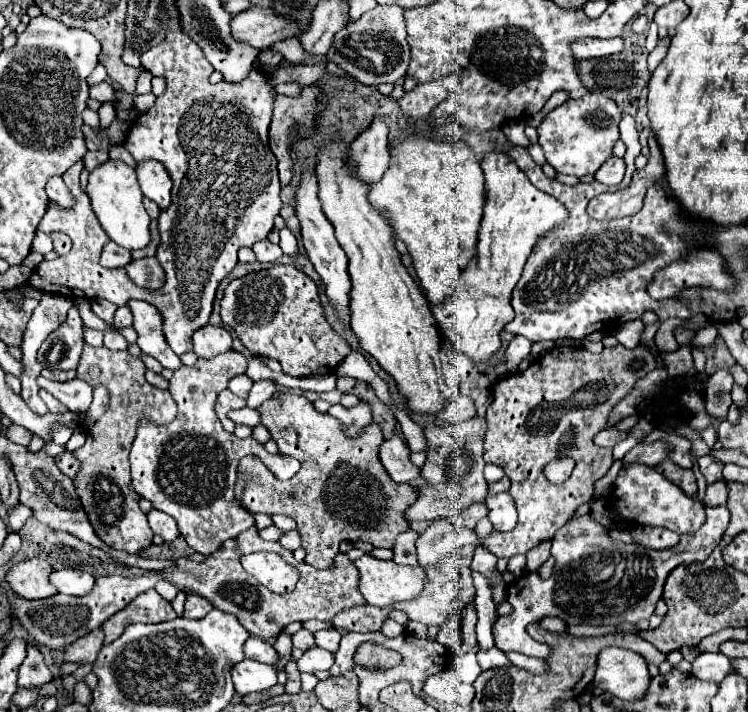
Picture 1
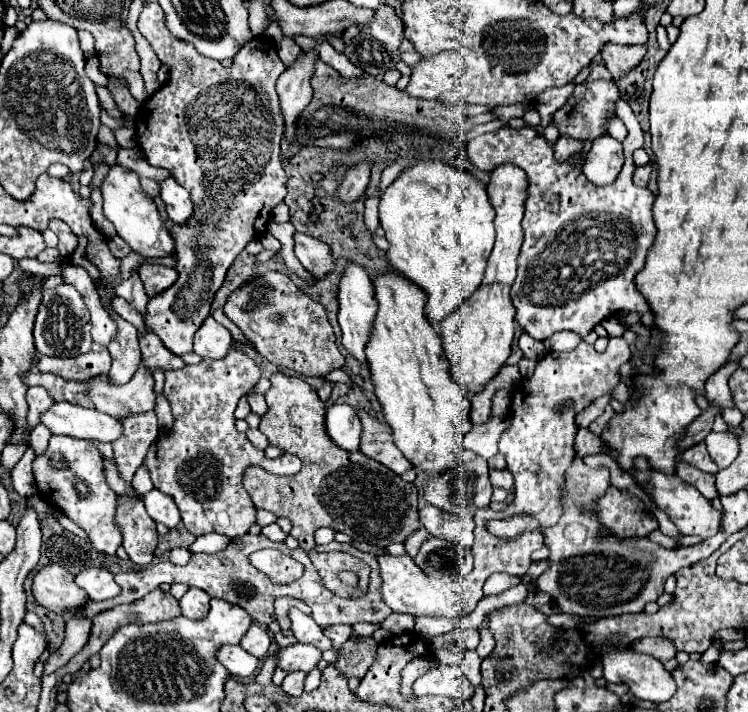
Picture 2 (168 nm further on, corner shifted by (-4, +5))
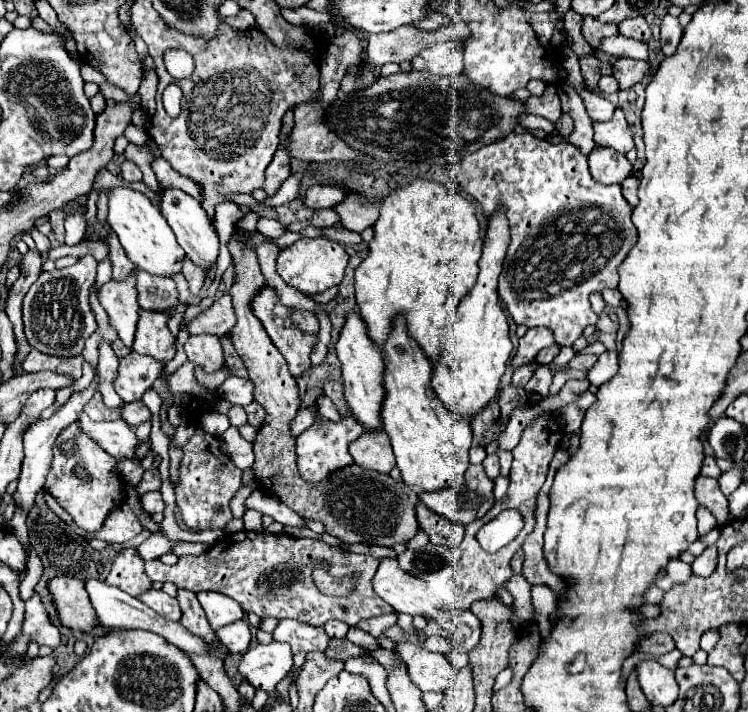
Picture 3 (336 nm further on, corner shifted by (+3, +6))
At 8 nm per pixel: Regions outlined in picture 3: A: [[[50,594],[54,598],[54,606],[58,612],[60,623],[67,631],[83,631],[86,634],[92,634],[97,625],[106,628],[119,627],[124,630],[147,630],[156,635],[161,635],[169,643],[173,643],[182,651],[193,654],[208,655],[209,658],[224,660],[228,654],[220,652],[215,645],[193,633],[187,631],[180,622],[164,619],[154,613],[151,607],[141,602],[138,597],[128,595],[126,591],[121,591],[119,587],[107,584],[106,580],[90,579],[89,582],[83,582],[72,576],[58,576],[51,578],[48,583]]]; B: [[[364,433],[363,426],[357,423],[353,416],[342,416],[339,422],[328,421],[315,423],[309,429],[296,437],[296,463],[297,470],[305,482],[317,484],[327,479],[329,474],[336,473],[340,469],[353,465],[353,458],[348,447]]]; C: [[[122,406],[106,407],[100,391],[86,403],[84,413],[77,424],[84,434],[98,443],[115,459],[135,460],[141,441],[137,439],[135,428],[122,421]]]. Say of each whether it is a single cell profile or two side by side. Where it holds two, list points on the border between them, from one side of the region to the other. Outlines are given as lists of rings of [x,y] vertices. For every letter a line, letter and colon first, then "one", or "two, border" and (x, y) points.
A: two, border (86, 582), (85, 589), (89, 602), (100, 624)
B: one
C: two, border (84, 413), (95, 421), (121, 419)

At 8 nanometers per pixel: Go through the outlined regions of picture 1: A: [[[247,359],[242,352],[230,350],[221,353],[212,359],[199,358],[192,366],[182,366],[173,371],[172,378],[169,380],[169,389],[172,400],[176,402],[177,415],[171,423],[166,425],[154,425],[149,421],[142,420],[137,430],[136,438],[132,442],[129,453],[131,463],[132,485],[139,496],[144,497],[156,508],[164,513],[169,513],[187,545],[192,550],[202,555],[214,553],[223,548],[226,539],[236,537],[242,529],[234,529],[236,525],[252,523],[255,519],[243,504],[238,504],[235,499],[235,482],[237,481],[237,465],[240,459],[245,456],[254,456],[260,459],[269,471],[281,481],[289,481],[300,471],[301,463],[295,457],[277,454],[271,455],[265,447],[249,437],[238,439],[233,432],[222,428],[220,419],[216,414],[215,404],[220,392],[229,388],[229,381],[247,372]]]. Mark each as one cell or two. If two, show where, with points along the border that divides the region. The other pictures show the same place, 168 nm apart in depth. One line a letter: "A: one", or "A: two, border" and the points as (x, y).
A: one

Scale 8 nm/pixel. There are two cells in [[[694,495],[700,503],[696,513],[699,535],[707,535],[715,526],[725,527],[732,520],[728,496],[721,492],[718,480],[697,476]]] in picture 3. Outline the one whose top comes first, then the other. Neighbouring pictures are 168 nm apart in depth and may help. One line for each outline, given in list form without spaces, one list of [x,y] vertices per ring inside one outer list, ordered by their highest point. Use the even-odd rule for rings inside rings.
[[[697,476],[694,483],[694,495],[700,506],[705,507],[715,516],[719,528],[725,527],[732,520],[728,496],[721,492],[718,480]]]
[[[699,506],[696,518],[698,522],[698,533],[699,535],[707,535],[718,523],[715,520],[715,516],[705,509],[705,507]]]

